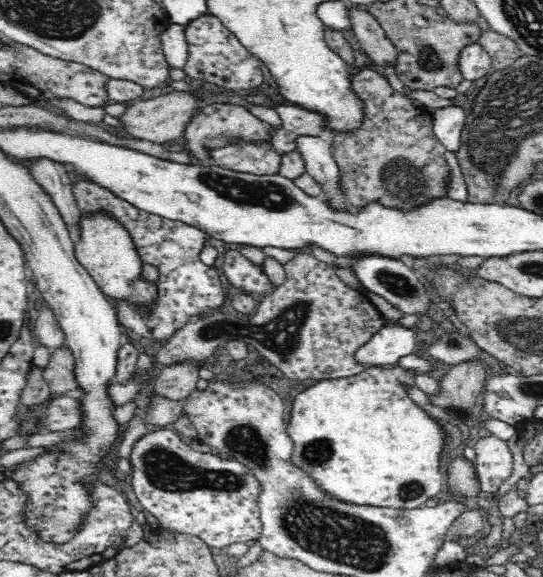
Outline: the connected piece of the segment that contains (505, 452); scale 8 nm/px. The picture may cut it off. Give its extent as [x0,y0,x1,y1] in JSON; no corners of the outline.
[474,434,512,496]

